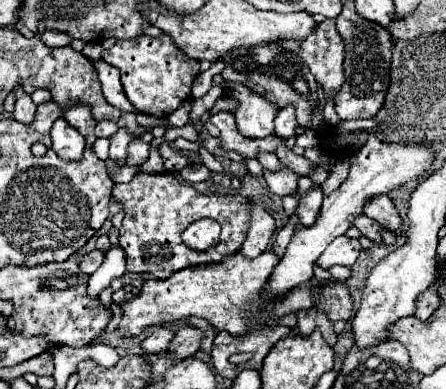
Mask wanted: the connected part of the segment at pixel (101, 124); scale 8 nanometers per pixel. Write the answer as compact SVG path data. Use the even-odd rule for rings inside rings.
M99 120L97 122L97 126L95 126L95 134L97 134L97 138L101 138L101 136L105 136L105 138L109 138L111 134L115 134L119 128L117 128L117 124L115 122L111 122L111 120Z

